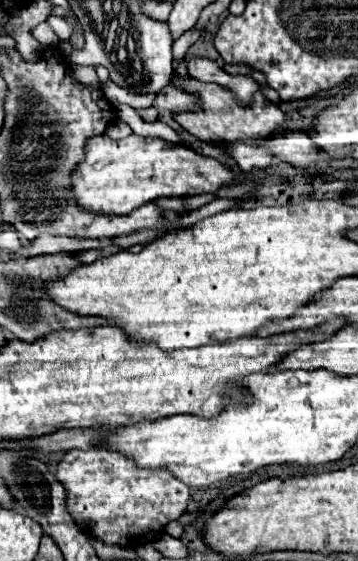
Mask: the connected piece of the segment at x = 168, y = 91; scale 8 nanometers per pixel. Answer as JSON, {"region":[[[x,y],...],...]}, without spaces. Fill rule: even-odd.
{"region":[[[168,85],[160,93],[156,93],[156,99],[154,99],[152,105],[156,109],[174,111],[174,109],[190,109],[192,103],[194,103],[194,95],[186,95],[186,93],[178,91],[178,89],[174,89],[174,85]]]}

